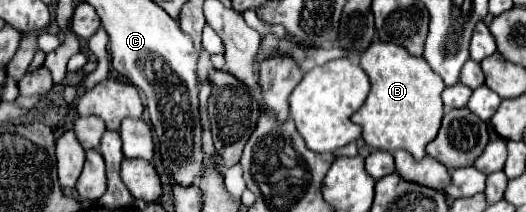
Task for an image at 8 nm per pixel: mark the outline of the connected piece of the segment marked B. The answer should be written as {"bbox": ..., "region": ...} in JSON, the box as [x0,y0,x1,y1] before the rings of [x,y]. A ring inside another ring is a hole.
{"bbox":[352,42,444,160],"region":[[[386,42],[372,44],[372,48],[360,56],[360,66],[372,84],[366,104],[352,116],[352,122],[362,126],[364,142],[376,150],[406,150],[416,160],[422,160],[426,154],[424,148],[436,138],[444,116],[440,98],[444,82],[432,72],[424,58],[414,58],[404,48]]]}

